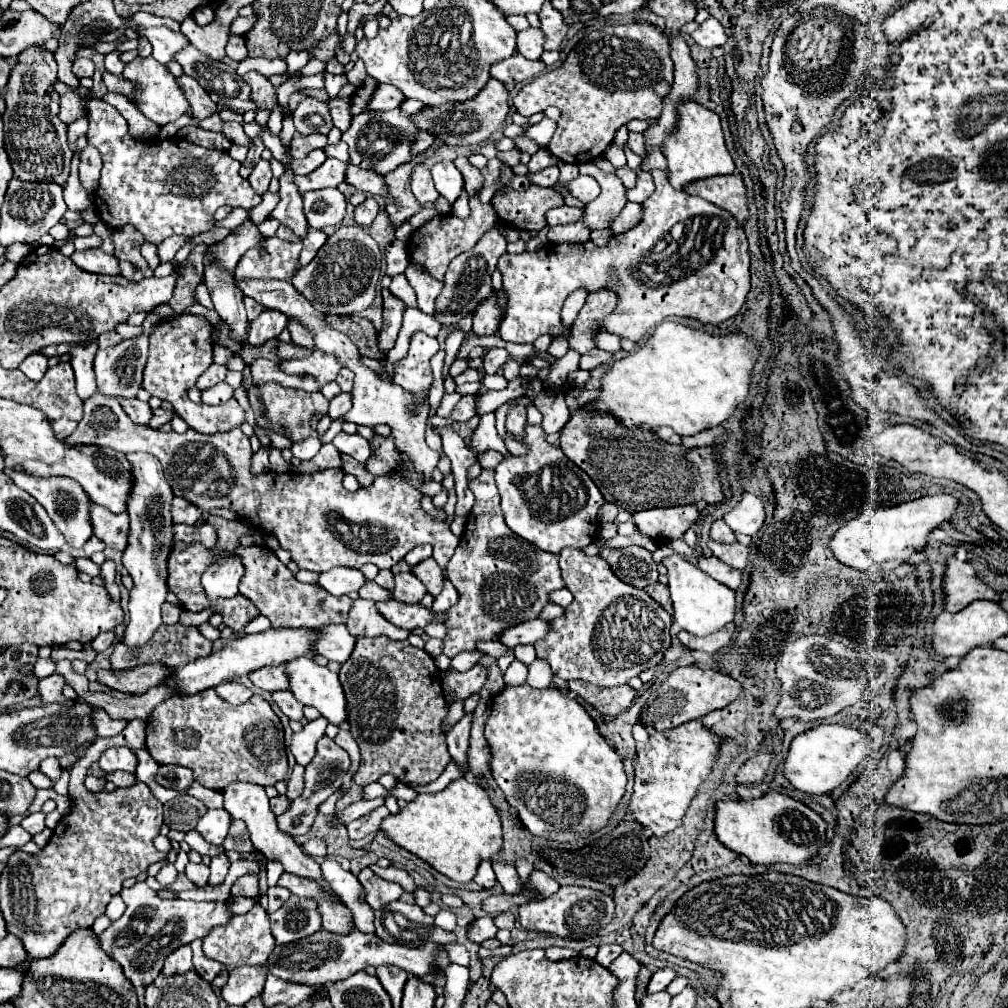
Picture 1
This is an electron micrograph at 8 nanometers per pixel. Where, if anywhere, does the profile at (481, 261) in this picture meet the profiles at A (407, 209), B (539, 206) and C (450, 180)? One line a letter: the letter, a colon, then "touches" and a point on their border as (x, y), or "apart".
A: apart
B: touches (501, 219)
C: apart

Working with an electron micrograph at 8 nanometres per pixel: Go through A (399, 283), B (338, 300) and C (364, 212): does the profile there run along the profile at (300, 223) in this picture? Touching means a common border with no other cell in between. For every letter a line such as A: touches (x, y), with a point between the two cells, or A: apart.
A: apart
B: apart
C: apart

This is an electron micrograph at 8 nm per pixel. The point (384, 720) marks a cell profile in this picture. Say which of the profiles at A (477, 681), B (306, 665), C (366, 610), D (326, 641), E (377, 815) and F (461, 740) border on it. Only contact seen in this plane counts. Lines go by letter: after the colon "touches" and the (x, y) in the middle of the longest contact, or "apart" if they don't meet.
A: touches (442, 680)
B: touches (345, 696)
C: touches (383, 635)
D: touches (352, 652)
E: apart
F: touches (446, 745)

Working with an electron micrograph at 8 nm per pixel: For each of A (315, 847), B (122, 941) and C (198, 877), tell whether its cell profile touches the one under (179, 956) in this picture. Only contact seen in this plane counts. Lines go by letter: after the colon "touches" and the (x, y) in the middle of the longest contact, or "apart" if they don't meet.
A: apart
B: touches (171, 953)
C: apart

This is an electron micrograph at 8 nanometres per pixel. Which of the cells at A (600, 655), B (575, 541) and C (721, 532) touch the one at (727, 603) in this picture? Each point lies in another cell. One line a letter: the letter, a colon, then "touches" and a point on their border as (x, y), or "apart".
A: touches (673, 620)
B: apart
C: apart

